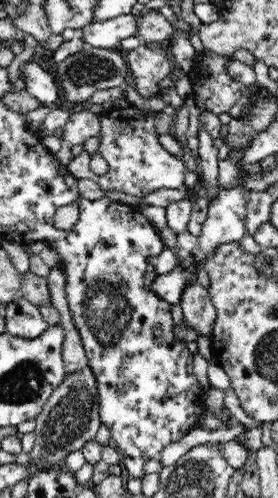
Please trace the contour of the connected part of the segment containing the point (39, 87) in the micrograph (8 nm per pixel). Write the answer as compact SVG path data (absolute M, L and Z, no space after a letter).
M32 60L25 63L19 70L25 83L25 90L45 105L51 105L57 100L57 83L53 74L45 72L39 64Z

